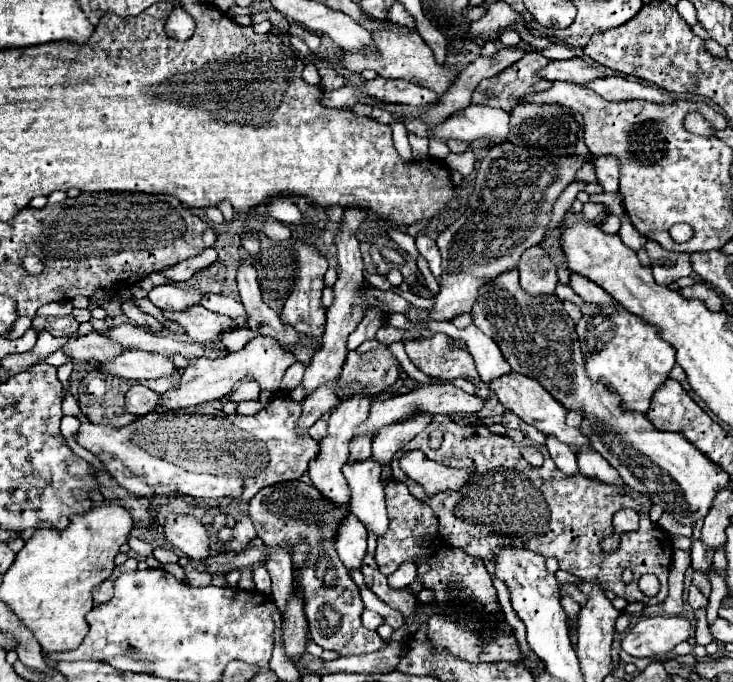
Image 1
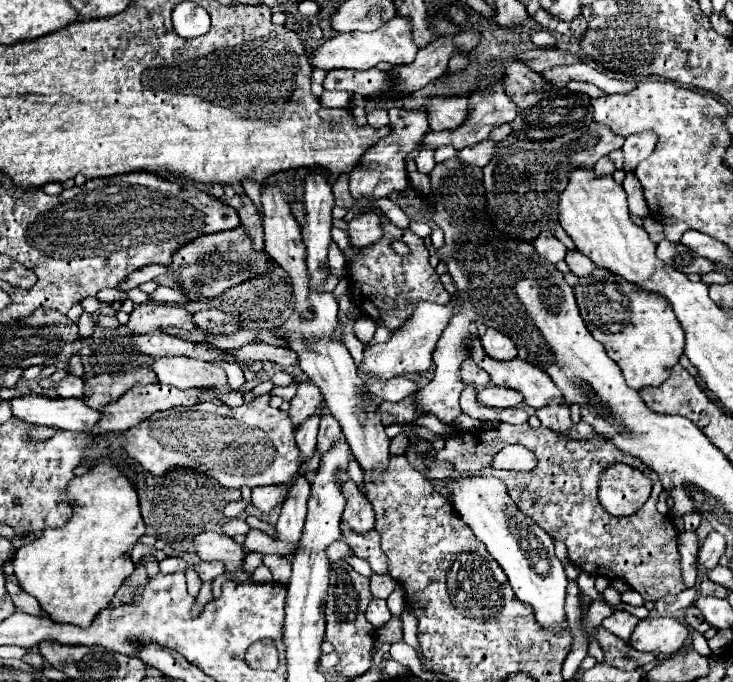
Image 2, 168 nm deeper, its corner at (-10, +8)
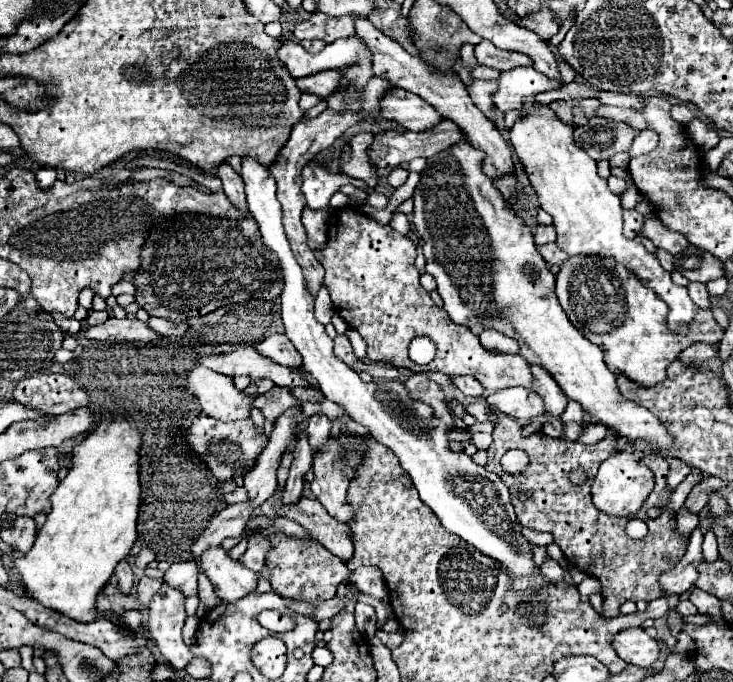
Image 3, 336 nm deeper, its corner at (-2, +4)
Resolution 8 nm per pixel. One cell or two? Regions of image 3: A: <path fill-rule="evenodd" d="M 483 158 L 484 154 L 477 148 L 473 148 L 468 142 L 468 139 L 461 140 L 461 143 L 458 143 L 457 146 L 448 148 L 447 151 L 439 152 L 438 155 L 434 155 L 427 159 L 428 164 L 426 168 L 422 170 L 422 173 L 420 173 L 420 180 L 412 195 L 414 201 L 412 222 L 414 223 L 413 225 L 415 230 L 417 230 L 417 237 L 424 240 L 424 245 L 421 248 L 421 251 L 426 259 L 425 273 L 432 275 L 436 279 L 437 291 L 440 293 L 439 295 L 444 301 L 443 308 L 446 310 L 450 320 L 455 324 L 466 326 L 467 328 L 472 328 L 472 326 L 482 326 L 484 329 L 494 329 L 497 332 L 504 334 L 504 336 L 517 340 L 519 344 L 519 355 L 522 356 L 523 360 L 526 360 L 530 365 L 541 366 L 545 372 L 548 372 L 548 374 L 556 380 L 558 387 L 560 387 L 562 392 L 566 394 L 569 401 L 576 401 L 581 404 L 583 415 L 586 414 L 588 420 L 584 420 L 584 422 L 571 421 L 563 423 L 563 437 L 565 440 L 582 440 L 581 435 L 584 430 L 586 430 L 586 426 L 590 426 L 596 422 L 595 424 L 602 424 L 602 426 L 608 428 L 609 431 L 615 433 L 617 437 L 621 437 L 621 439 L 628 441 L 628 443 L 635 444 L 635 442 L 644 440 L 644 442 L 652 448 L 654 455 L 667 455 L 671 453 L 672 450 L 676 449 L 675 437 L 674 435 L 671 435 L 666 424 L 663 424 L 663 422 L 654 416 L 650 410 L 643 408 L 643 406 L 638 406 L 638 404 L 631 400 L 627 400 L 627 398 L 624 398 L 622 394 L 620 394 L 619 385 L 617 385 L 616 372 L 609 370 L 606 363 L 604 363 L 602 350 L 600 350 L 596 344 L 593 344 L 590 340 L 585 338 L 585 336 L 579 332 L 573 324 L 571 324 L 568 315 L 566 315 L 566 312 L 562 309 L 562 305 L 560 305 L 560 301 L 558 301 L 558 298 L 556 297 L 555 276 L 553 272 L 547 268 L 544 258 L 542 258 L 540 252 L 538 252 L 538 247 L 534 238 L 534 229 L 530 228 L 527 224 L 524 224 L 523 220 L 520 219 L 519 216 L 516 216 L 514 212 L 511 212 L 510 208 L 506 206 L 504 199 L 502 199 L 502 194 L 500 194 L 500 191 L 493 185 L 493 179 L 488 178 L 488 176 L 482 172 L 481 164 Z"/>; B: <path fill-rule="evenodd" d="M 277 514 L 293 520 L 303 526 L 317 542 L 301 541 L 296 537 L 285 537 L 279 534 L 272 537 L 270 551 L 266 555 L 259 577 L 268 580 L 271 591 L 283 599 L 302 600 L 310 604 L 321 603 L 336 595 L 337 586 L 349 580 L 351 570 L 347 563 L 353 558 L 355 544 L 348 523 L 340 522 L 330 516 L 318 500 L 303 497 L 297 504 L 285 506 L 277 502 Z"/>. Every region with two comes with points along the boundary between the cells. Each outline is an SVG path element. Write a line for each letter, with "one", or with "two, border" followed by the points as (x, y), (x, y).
A: one
B: two, border (316, 542), (321, 543), (346, 563)

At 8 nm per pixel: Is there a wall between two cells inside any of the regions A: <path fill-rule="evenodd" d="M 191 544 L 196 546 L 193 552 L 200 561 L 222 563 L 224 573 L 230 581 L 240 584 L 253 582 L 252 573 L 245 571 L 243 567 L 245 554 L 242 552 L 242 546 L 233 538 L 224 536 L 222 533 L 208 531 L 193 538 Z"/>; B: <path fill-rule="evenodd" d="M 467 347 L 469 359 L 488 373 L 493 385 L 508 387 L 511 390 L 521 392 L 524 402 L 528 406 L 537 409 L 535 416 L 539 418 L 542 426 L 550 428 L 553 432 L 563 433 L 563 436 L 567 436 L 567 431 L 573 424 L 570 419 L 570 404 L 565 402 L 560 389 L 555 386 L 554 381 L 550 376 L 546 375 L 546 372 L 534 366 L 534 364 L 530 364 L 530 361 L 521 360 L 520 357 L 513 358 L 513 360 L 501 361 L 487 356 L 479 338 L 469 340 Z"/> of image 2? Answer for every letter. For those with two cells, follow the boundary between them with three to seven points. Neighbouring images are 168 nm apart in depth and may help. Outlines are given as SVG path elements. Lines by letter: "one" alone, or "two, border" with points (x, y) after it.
A: one
B: two, border (563, 399), (551, 399), (544, 406), (537, 409)

